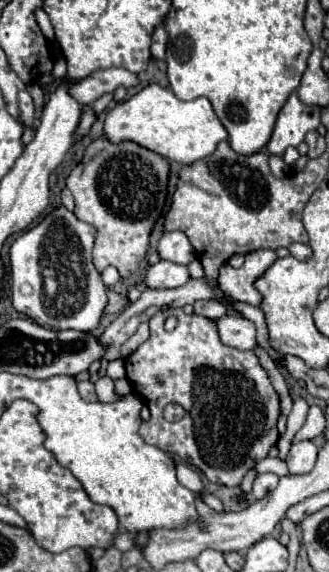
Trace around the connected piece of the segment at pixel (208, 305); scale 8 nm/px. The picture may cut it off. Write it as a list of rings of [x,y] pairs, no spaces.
[[[199,300],[193,304],[193,310],[195,310],[195,314],[211,318],[211,320],[217,320],[225,314],[225,306],[215,302],[215,300]]]

